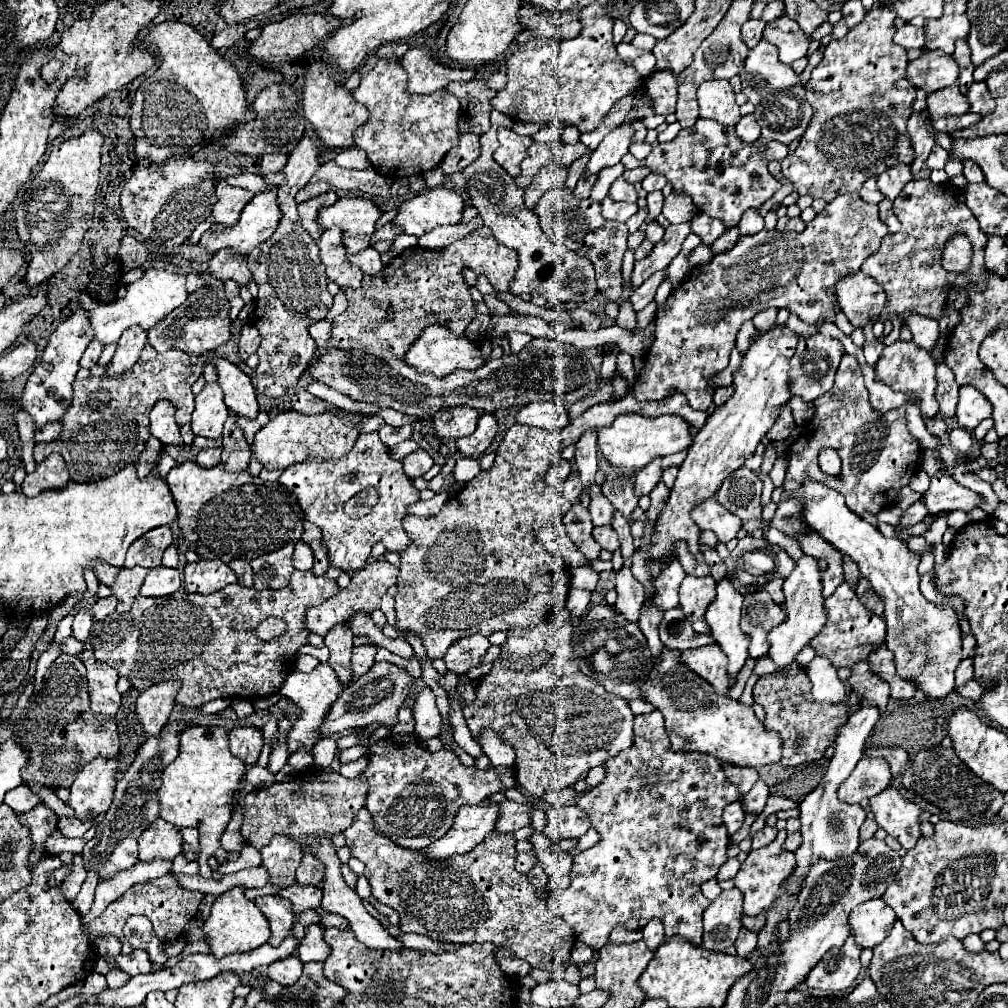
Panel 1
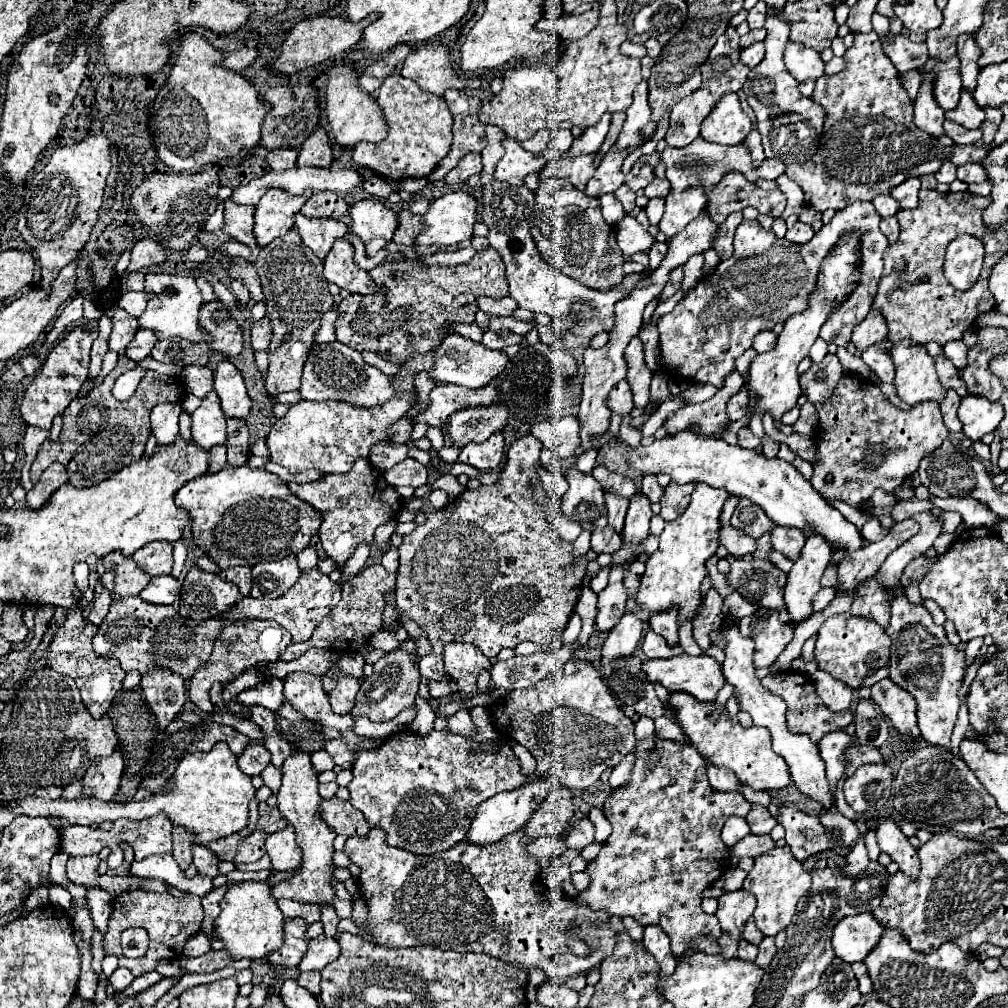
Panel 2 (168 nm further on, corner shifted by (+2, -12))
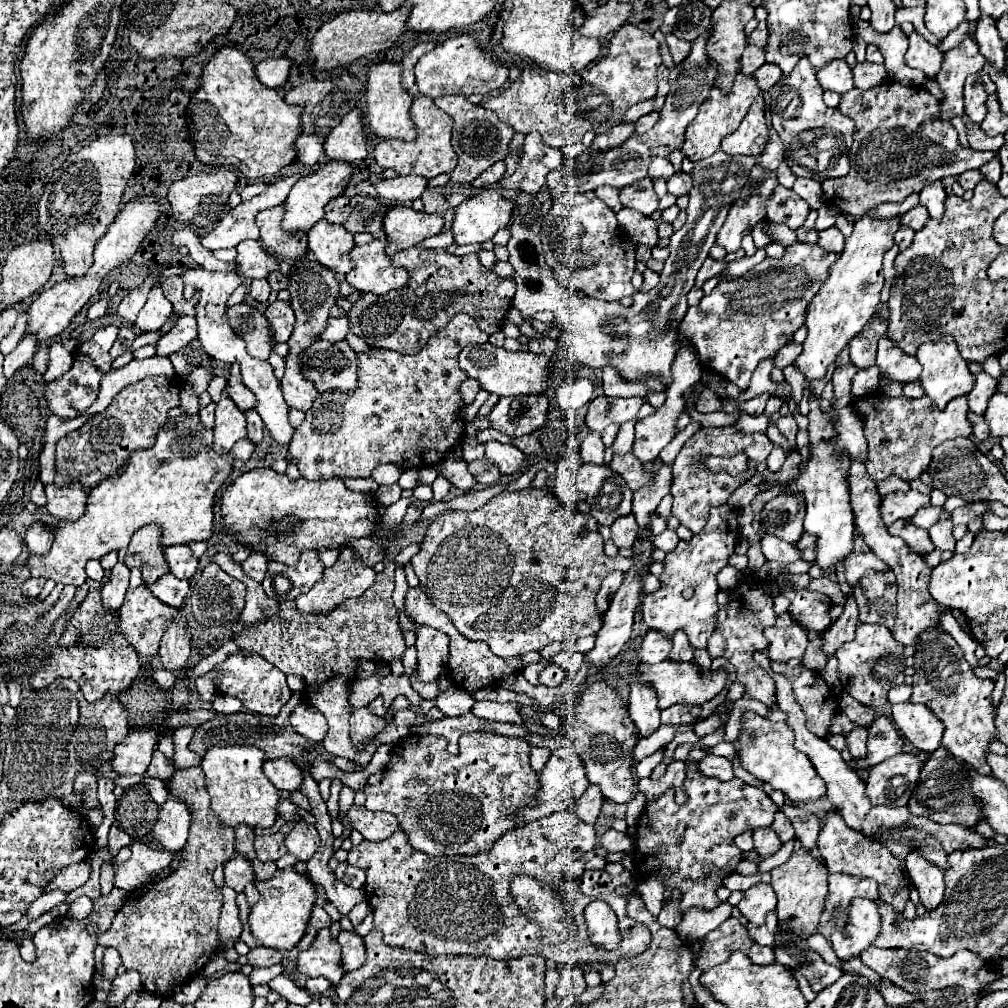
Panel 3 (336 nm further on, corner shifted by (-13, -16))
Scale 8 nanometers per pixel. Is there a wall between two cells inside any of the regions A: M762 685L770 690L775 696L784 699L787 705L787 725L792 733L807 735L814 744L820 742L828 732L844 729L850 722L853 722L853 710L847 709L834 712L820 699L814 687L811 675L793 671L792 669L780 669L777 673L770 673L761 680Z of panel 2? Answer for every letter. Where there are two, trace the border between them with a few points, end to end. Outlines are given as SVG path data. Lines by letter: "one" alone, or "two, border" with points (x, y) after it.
A: one

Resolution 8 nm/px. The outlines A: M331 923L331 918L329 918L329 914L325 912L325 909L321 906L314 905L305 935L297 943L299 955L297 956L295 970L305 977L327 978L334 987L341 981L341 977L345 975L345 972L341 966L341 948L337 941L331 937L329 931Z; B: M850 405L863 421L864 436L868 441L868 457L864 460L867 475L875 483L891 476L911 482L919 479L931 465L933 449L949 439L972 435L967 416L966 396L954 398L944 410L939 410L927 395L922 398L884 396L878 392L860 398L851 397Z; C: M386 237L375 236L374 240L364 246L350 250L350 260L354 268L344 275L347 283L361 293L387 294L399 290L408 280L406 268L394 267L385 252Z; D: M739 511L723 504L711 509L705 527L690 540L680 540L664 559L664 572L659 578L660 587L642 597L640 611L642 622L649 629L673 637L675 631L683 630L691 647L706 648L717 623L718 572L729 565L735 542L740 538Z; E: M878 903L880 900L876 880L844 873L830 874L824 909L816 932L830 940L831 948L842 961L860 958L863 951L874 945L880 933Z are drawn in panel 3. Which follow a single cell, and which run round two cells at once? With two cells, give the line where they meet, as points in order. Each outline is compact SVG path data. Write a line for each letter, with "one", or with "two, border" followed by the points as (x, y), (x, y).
A: two, border (328, 928), (324, 927), (312, 939), (308, 948), (299, 951)
B: one
C: one
D: one
E: two, border (878, 902), (856, 897), (847, 906), (846, 923), (841, 929), (837, 929), (830, 939)

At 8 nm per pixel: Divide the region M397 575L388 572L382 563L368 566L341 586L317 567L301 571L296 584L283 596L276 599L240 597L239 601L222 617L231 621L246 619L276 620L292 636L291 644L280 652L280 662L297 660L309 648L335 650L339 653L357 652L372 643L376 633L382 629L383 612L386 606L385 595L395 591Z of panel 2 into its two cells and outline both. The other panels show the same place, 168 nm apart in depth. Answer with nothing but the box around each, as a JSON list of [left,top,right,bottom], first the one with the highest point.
[[278,563,397,662],[222,567,342,643]]

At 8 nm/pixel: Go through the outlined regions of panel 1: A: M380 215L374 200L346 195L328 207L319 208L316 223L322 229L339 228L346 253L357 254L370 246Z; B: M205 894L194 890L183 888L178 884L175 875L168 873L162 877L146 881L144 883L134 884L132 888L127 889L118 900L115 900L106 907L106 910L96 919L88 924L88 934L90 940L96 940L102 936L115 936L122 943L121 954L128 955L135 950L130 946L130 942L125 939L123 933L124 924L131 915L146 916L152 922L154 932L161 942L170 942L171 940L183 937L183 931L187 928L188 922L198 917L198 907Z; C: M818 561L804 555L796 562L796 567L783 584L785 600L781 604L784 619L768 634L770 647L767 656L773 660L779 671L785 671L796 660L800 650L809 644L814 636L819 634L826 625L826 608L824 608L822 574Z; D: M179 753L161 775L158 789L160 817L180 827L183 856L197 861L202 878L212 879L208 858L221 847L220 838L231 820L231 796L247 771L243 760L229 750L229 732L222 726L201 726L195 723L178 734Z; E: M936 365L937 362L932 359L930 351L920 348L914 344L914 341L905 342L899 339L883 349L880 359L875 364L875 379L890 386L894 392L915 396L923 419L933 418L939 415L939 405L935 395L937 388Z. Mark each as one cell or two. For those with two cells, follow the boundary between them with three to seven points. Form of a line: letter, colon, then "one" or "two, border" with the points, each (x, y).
A: one
B: one
C: one
D: two, border (180, 827), (193, 826), (198, 832), (197, 860)
E: one

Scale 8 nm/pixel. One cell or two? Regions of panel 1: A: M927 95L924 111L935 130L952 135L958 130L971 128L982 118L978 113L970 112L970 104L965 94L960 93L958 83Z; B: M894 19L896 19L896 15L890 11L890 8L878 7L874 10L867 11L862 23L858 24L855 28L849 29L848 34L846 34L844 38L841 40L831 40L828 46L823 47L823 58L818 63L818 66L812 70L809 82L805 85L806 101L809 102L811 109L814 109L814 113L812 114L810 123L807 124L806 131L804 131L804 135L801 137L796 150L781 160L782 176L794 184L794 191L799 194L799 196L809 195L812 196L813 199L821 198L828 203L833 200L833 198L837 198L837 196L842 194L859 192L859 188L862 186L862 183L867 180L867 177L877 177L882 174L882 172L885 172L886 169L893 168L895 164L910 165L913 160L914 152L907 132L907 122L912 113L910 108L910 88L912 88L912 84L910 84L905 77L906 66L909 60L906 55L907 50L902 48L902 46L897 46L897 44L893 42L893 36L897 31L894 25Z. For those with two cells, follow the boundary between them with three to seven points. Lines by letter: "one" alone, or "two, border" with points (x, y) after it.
A: two, border (969, 111), (944, 115), (931, 121)
B: one

